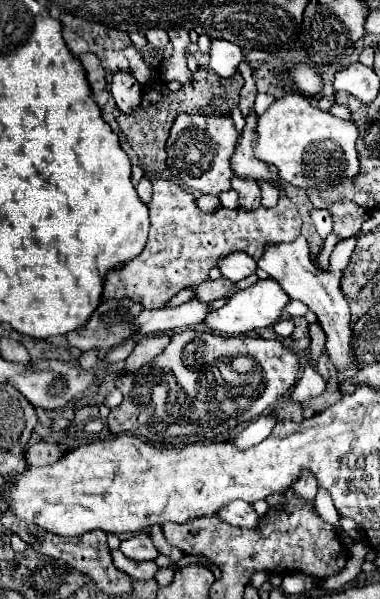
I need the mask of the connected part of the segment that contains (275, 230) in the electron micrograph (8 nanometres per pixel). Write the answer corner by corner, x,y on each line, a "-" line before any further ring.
163,178
153,182
153,198
149,202
149,240
139,256
125,262
123,268
107,272
101,300
137,300
143,308
163,308
165,302
183,288
191,288
209,278
209,270
215,268
231,252
247,252
259,260
267,244
293,242
301,235
302,221
297,206
287,198
284,189
279,190
275,208
259,210
229,210
217,208
215,212
199,212
195,198
181,186

